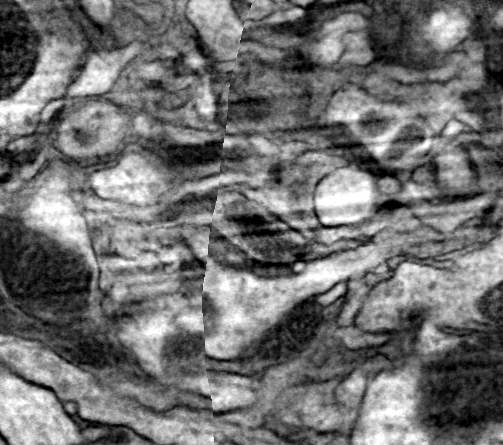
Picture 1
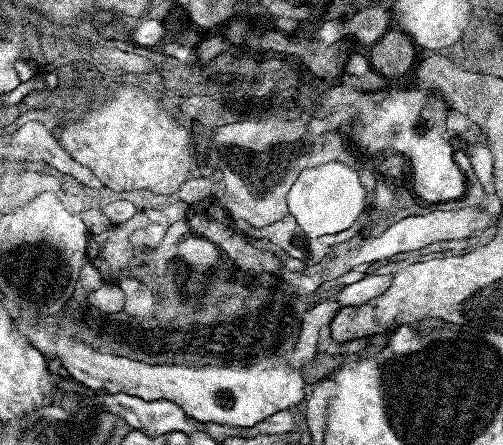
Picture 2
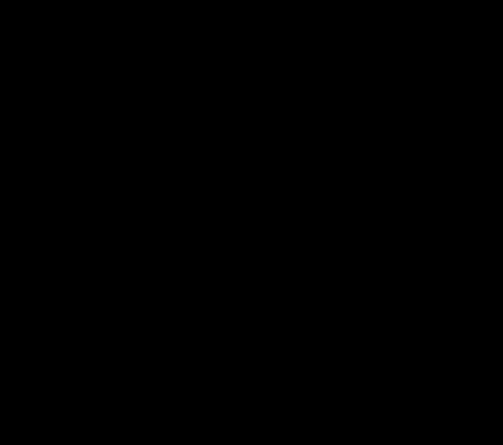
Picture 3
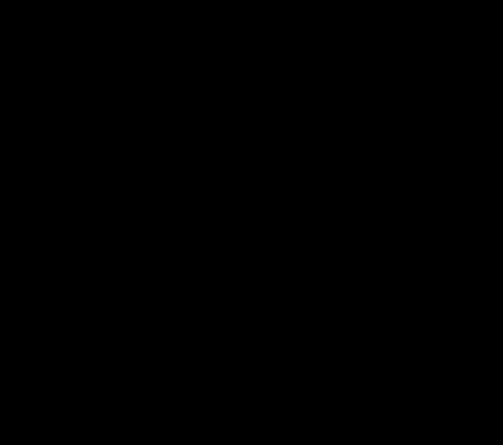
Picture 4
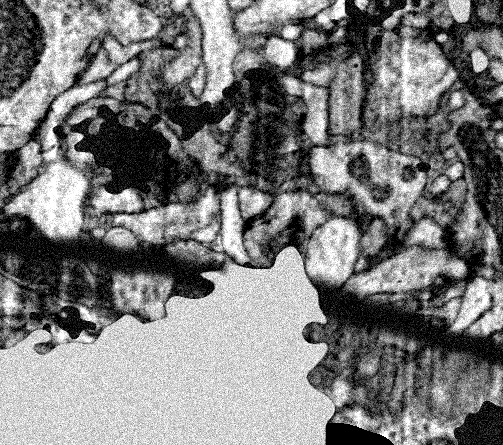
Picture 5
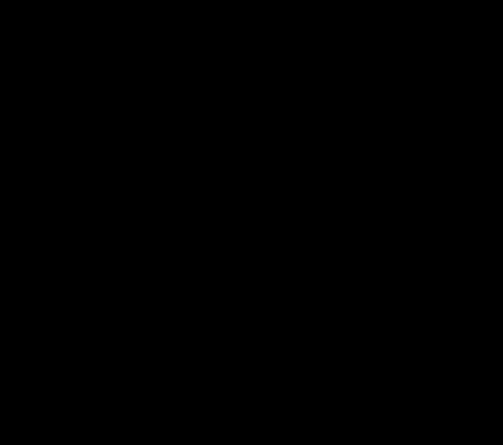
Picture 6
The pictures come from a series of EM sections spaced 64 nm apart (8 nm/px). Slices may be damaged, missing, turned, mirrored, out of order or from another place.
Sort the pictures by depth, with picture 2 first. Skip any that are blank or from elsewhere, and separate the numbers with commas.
2, 1, 5

